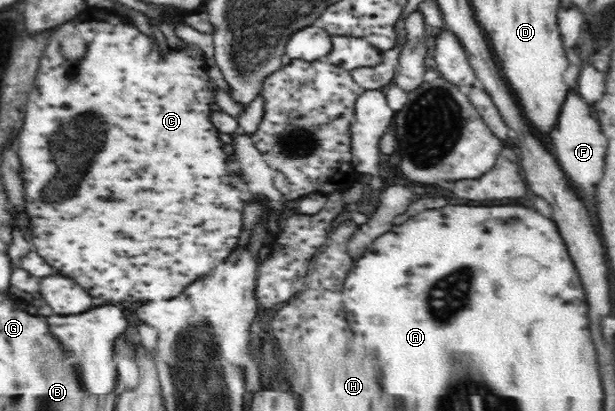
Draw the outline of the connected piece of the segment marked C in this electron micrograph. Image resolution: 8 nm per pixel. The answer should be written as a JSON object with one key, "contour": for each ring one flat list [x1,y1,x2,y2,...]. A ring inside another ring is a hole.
{"contour":[[82,21,82,23,64,23,54,33,51,32,44,51,39,55,33,88,29,91,24,116,22,135,18,135,17,152,21,161,23,177,25,215,30,221,29,242,46,263,58,269,62,275,74,279,84,287,92,297,104,297,108,301,146,301,146,299,172,299,184,291,200,277,214,273,214,269,233,253,242,231,242,215,245,203,240,192,230,185,234,177,226,171,227,154,224,155,222,142,218,139,218,130,210,123,209,111,212,105,210,81,206,75,206,63,190,49,174,49,166,55,160,55,158,47,130,25,110,25,106,21],[68,35,78,35,86,41,84,57,76,63,70,63,62,53,62,43]]}

